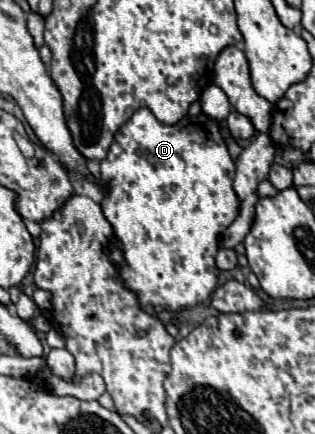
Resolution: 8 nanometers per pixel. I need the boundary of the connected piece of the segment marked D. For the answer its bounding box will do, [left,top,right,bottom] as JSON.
[98,109,238,315]

